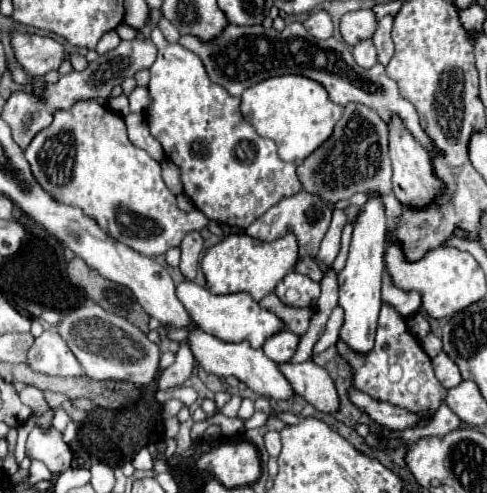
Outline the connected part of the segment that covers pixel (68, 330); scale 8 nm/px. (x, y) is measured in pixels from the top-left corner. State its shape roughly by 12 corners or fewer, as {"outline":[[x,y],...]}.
{"outline":[[93,301],[57,325],[85,375],[149,385],[161,351]]}

